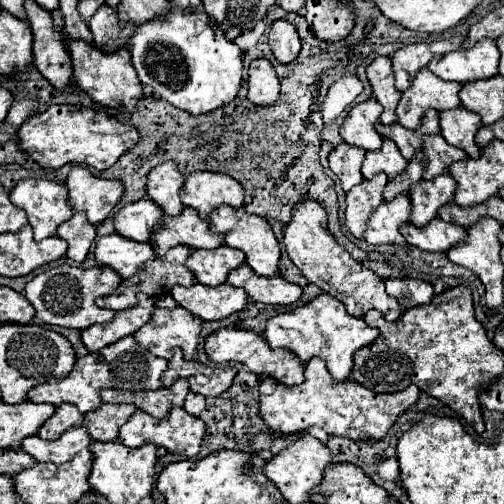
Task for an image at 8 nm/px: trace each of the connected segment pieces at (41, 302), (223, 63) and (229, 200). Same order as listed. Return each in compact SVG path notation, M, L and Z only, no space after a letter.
M60 264L54 268L48 268L40 272L36 278L32 278L26 288L24 296L36 310L36 318L40 318L48 326L64 326L64 328L76 328L84 330L98 322L110 322L114 318L114 310L102 310L94 304L98 296L112 294L122 278L108 266L92 266L92 268L78 268L70 264Z
M172 8L166 18L136 28L130 40L140 82L156 96L190 114L206 114L234 100L242 84L242 52L204 14Z
M194 172L194 174L190 174L186 178L184 188L180 192L180 200L184 202L184 206L190 206L190 208L198 210L202 220L208 220L210 214L218 206L222 206L222 204L228 204L232 208L242 208L244 206L244 188L242 188L240 182L236 182L228 174L220 174L220 172Z

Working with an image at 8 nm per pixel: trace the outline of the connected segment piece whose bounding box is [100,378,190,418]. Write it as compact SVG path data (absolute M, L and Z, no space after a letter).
M180 378L170 388L158 388L158 390L118 392L118 390L106 388L100 392L100 398L108 404L136 404L140 410L148 412L154 418L166 418L174 406L184 404L188 392L190 392L188 380Z

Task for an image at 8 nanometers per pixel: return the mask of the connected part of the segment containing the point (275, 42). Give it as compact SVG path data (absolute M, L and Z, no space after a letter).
M276 20L270 28L270 48L278 62L282 64L294 62L302 48L296 28L286 20Z

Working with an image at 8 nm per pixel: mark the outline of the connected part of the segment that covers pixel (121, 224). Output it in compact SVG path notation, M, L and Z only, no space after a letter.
M144 198L120 208L114 216L114 226L118 234L136 240L136 242L150 242L152 234L156 232L164 212L154 200Z

